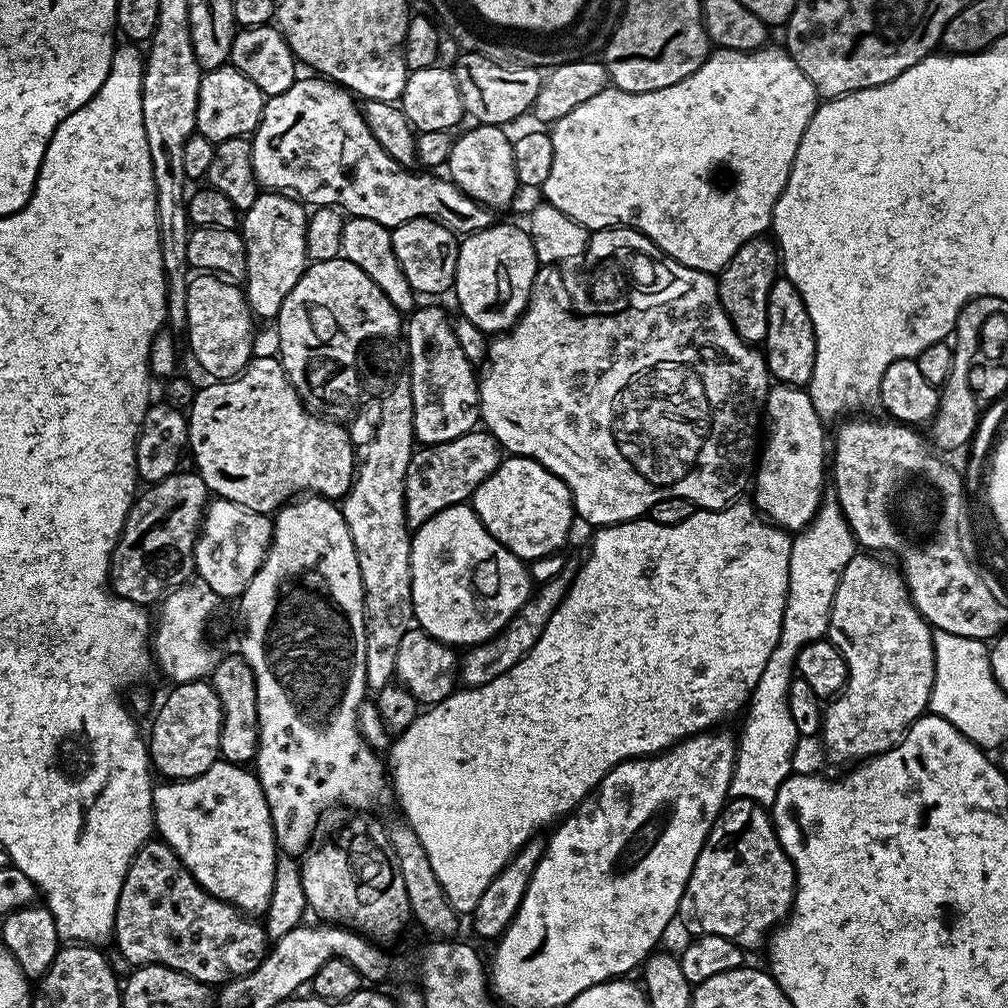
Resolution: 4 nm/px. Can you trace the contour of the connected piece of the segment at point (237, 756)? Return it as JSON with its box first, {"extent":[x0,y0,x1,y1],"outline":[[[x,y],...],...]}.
{"extent":[210,654,258,766],"outline":[[[239,654],[221,655],[210,675],[210,683],[220,703],[220,756],[229,764],[248,766],[256,759],[258,750],[258,690],[254,670]]]}

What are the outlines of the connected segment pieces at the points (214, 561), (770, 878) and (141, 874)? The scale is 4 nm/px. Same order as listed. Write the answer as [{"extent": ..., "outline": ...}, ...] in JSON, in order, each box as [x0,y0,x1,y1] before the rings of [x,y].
[{"extent":[195,499,272,598],"outline":[[[213,499],[204,510],[204,523],[196,538],[195,575],[209,584],[219,598],[238,598],[250,578],[258,574],[272,545],[272,520],[263,512],[252,512],[238,502]]]},{"extent":[679,799,796,950],"outline":[[[729,799],[720,809],[720,817],[714,822],[694,862],[690,882],[686,882],[686,890],[682,894],[679,923],[684,923],[689,937],[721,936],[730,938],[742,949],[751,950],[760,943],[761,947],[773,929],[788,919],[795,899],[796,866],[776,836],[776,827],[772,825],[769,809],[753,800]]]},{"extent":[114,838,270,986],"outline":[[[152,838],[136,851],[126,870],[126,878],[118,894],[114,944],[120,947],[120,952],[129,960],[129,965],[161,964],[203,984],[223,986],[229,980],[250,974],[264,961],[264,953],[270,947],[270,936],[268,940],[260,922],[225,900],[210,895],[194,879],[190,870],[186,870],[172,847],[159,838]]]}]

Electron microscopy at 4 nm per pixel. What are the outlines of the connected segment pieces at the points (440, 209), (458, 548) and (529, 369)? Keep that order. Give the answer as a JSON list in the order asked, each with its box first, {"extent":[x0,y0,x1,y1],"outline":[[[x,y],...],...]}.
[{"extent":[250,78,493,234],"outline":[[[298,78],[290,90],[264,101],[260,125],[250,137],[254,174],[261,189],[291,194],[305,205],[316,208],[338,208],[349,217],[370,218],[370,222],[378,222],[389,230],[414,218],[436,220],[457,234],[471,234],[492,227],[493,209],[470,198],[451,179],[424,170],[406,170],[405,165],[394,162],[394,158],[378,146],[378,138],[374,138],[370,126],[366,126],[357,97],[347,88],[326,78],[312,79],[316,80]]]},{"extent":[412,503,533,650],"outline":[[[471,503],[450,506],[415,529],[412,538],[412,615],[420,631],[438,642],[467,650],[474,644],[494,639],[533,594],[529,565],[488,533]]]},{"extent":[478,226,770,526],"outline":[[[621,226],[595,229],[589,235],[582,263],[584,272],[590,279],[612,280],[613,290],[624,292],[624,296],[616,296],[613,300],[606,301],[604,312],[596,312],[595,306],[582,293],[576,292],[572,296],[559,267],[541,267],[532,283],[532,293],[519,322],[507,332],[499,333],[489,343],[486,367],[483,369],[485,372],[482,372],[478,380],[483,427],[500,443],[505,453],[536,460],[546,466],[546,470],[562,478],[572,495],[575,515],[579,519],[581,516],[588,524],[607,526],[641,519],[648,509],[654,506],[654,502],[662,502],[662,498],[689,500],[700,510],[725,508],[739,497],[736,495],[747,484],[749,487],[758,463],[758,433],[762,428],[762,413],[770,387],[768,363],[764,361],[763,351],[738,338],[720,302],[720,285],[713,273],[694,270],[667,258],[657,258],[652,245],[631,228]]]}]

